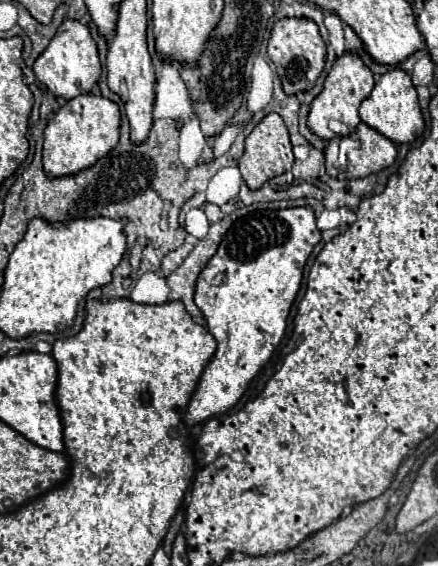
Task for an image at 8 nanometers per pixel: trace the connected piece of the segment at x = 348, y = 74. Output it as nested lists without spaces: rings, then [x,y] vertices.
[[[344,52],[342,56],[336,58],[332,70],[328,72],[326,80],[324,80],[324,88],[322,92],[312,100],[310,104],[310,114],[308,114],[308,128],[324,138],[330,140],[336,134],[330,130],[330,120],[340,120],[342,124],[346,124],[350,128],[350,132],[356,130],[356,126],[360,124],[360,116],[358,116],[358,108],[360,102],[372,92],[374,88],[374,74],[370,72],[370,68],[364,64],[364,60],[356,54],[356,52]]]

